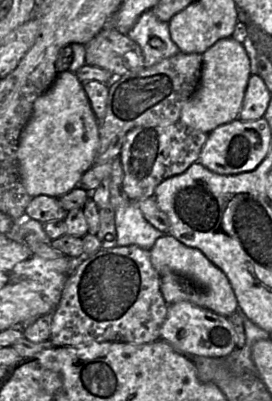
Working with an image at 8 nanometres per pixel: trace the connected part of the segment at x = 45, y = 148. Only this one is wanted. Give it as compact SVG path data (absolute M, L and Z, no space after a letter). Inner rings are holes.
M71 71L59 72L52 86L34 103L18 147L24 188L31 197L59 198L73 189L93 165L99 146L99 123L81 81Z

